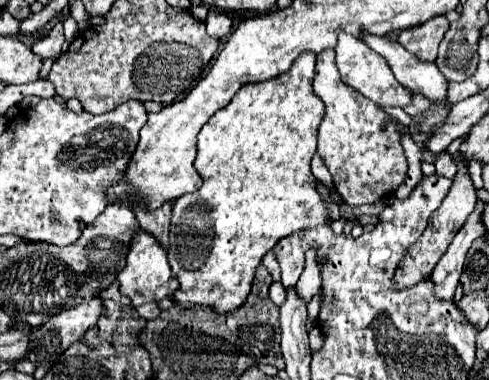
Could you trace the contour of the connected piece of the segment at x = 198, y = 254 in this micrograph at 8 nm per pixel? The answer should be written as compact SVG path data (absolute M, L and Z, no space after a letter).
M305 51L297 57L291 69L275 79L243 85L233 101L215 113L199 133L199 151L195 169L203 185L195 193L187 193L173 203L171 239L169 239L169 265L179 281L173 301L189 309L191 305L207 305L223 315L239 309L249 291L255 271L263 255L275 243L291 233L307 227L327 225L331 217L321 203L311 173L311 157L317 149L317 127L323 119L323 103L313 93L313 67L315 53Z

